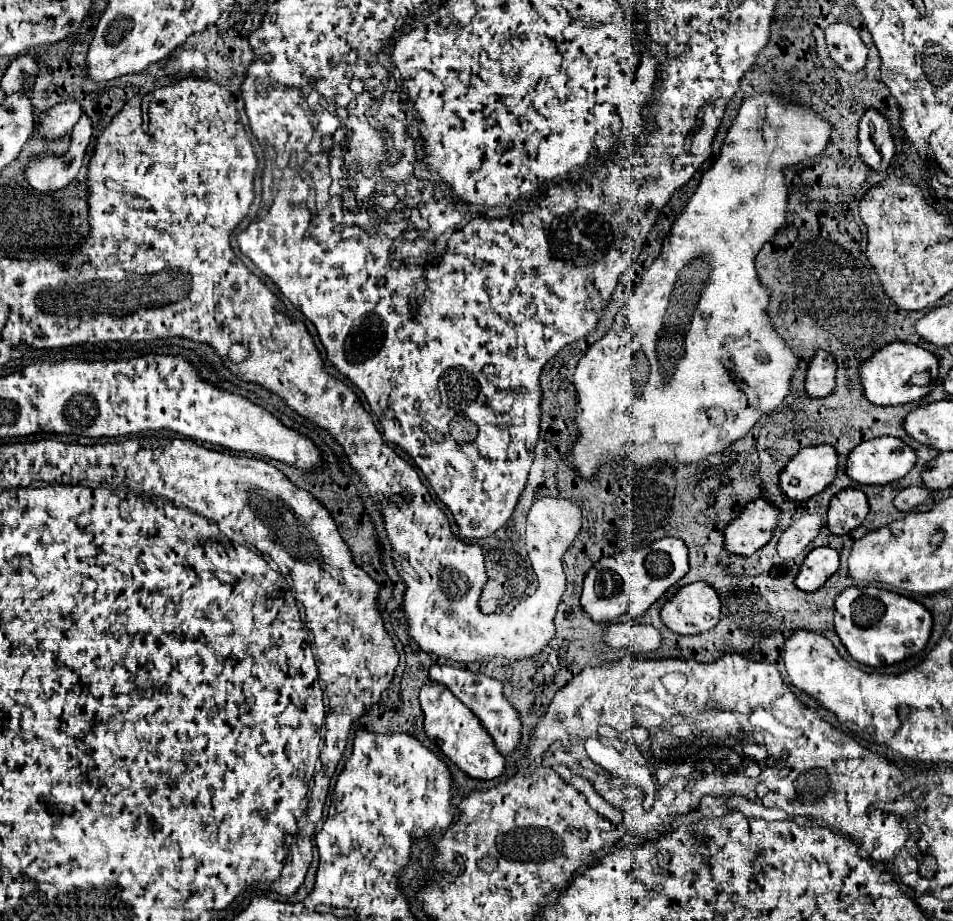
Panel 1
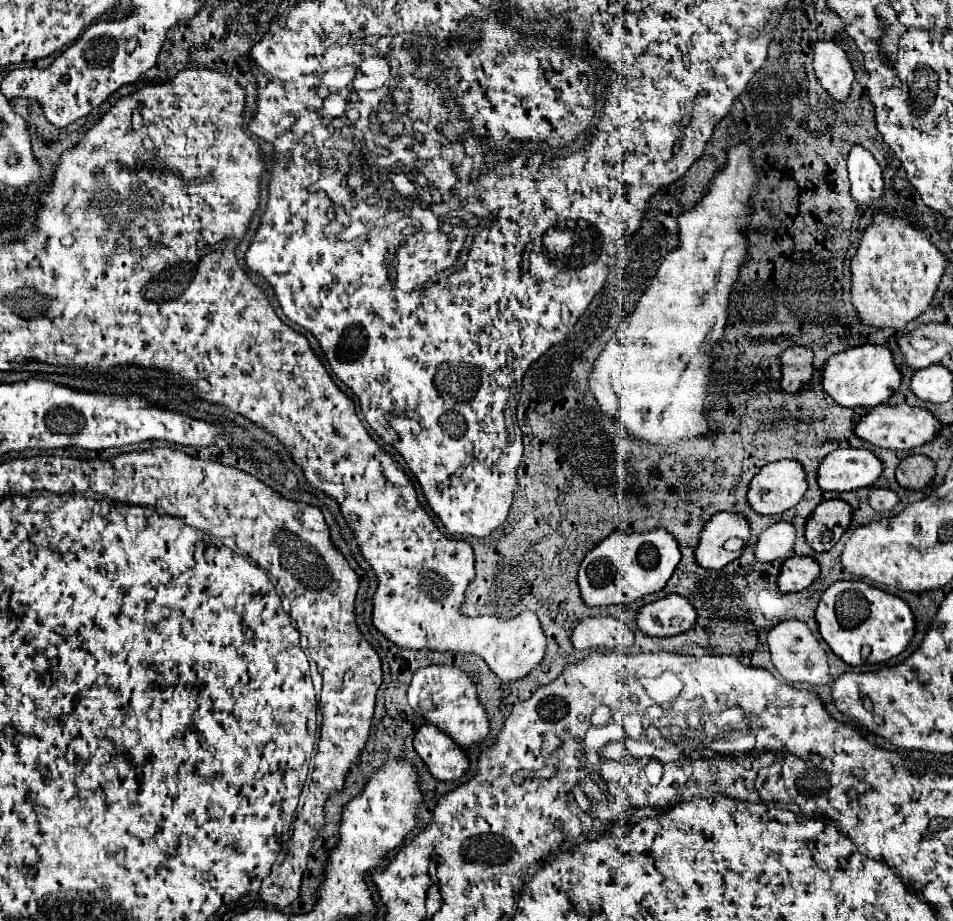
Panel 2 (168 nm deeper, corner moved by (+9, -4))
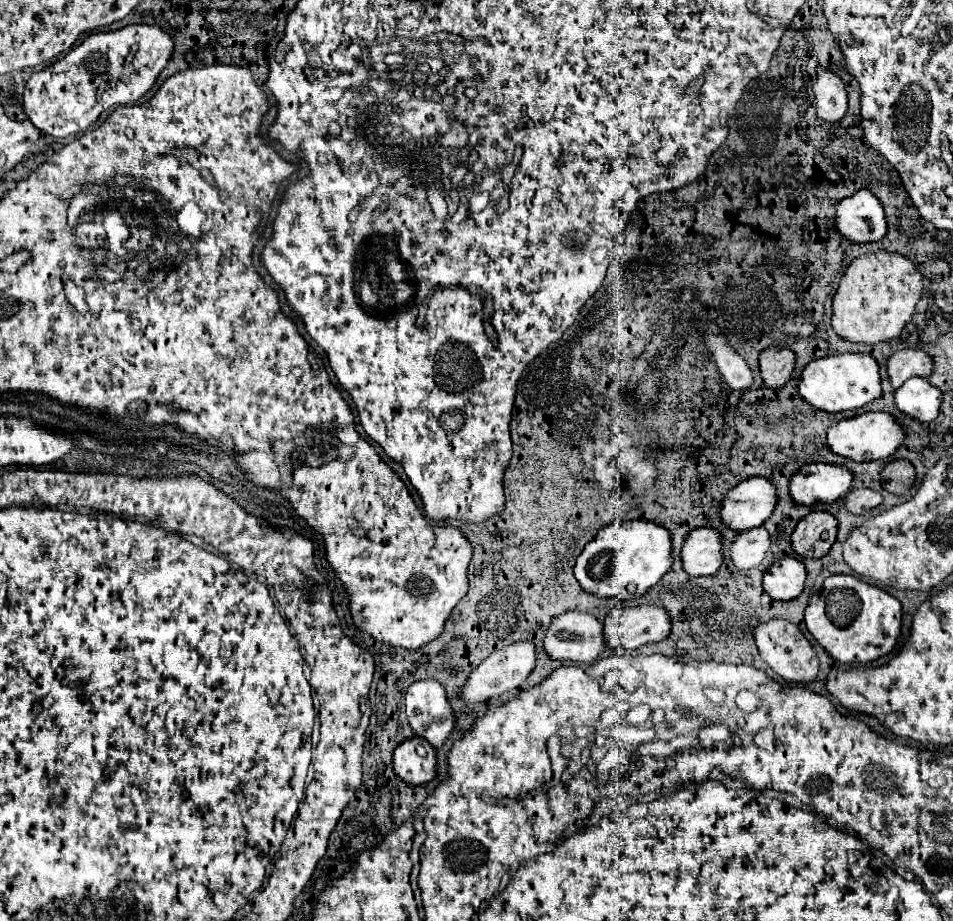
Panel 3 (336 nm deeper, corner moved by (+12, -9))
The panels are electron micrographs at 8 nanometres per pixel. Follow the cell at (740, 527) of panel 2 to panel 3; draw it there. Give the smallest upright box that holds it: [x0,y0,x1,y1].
[681,527,723,575]

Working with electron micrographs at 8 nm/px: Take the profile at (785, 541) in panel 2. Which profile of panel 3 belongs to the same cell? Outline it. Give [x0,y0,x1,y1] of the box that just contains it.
[729,527,771,569]

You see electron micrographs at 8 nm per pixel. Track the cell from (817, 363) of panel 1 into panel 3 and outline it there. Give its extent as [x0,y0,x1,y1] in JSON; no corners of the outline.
[759,347,795,389]

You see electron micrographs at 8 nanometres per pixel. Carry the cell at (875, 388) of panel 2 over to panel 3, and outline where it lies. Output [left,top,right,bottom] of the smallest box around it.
[797,355,881,413]

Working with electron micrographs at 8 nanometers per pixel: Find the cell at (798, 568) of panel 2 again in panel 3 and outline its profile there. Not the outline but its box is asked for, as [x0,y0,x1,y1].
[763,557,807,601]

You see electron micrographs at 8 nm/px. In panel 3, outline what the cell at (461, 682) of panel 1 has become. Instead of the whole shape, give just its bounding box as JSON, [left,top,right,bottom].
[405,681,455,749]

